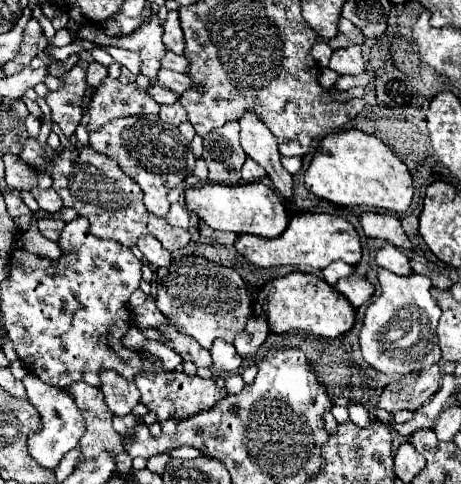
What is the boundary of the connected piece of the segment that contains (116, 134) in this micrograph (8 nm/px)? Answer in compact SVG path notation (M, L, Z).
M132 116L132 118L118 118L102 126L102 130L90 134L90 146L96 152L102 152L116 160L126 176L138 182L144 190L144 204L156 216L166 216L170 210L170 202L166 198L168 190L180 184L196 164L194 154L186 140L180 138L176 126L170 126L160 120L160 116Z

